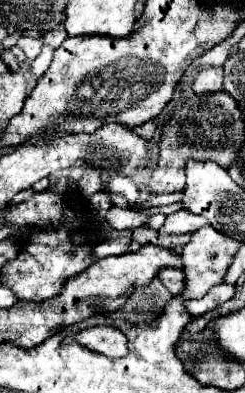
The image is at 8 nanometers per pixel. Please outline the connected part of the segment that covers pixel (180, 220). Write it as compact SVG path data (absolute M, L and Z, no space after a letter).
M185 209L175 211L171 215L167 215L163 227L159 229L161 235L181 235L181 233L195 233L197 229L201 229L203 225L207 225L205 217L187 213Z

